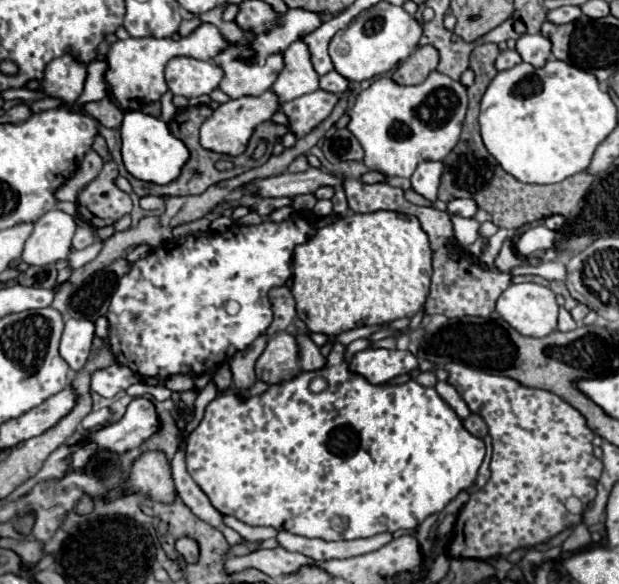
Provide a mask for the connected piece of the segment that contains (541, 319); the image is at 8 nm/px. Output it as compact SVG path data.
M513 283L509 285L497 299L497 313L519 333L529 335L529 337L545 337L551 331L557 329L557 299L555 293L545 287L545 285L537 285L537 283Z

